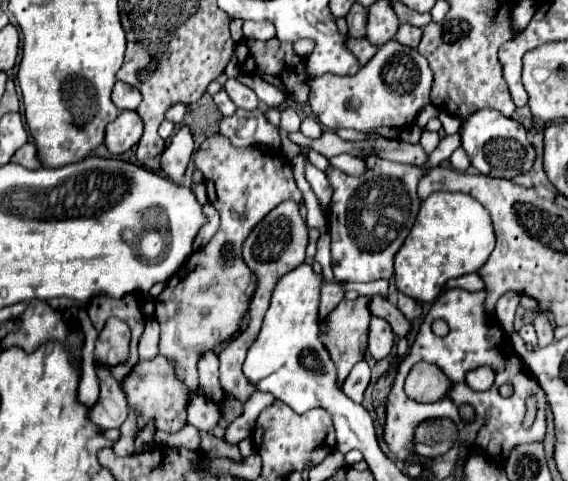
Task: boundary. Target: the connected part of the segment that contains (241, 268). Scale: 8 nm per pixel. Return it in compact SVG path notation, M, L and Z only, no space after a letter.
M215 135L201 145L195 163L209 185L211 205L219 211L221 225L211 241L187 259L155 299L155 317L161 325L161 355L173 363L177 379L181 379L189 391L197 389L197 363L201 355L217 349L241 329L249 299L253 299L257 277L241 259L241 243L279 203L289 199L297 205L303 203L291 165L281 161L279 153L253 147L237 149L223 135Z

